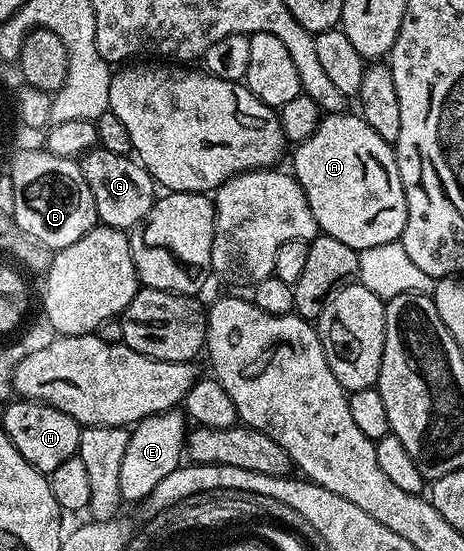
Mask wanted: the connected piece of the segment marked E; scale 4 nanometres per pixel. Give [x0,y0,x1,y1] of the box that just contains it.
[118,409,186,504]

